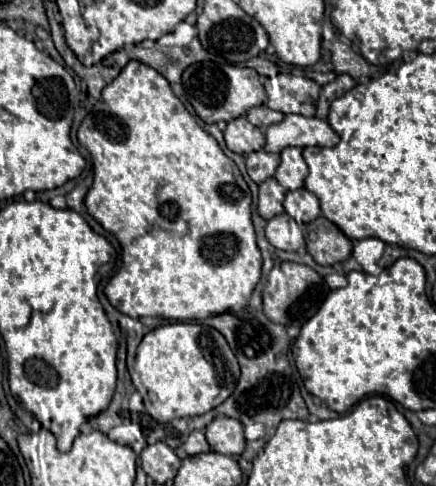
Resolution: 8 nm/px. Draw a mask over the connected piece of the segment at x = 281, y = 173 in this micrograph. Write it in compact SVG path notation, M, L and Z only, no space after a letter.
M286 147L280 153L280 165L274 173L274 179L286 191L294 191L304 185L306 175L308 175L308 165L302 157L302 147Z

